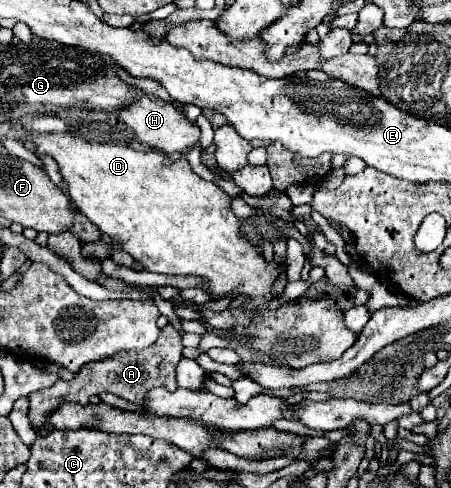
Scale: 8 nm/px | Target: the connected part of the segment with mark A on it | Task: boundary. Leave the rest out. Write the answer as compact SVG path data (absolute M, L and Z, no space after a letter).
M166 324L160 330L160 338L144 348L144 350L130 350L130 352L118 352L110 358L98 360L98 362L88 362L78 374L74 374L72 380L58 380L54 382L50 388L38 390L30 394L30 422L42 422L42 418L46 418L46 414L50 414L50 408L58 408L58 404L62 400L70 400L70 402L78 402L78 404L88 404L90 396L94 394L102 394L102 392L110 392L116 394L132 404L142 406L146 392L150 392L152 388L166 388L166 390L176 390L178 382L176 382L176 364L182 358L182 342L180 342L180 332L172 326Z

